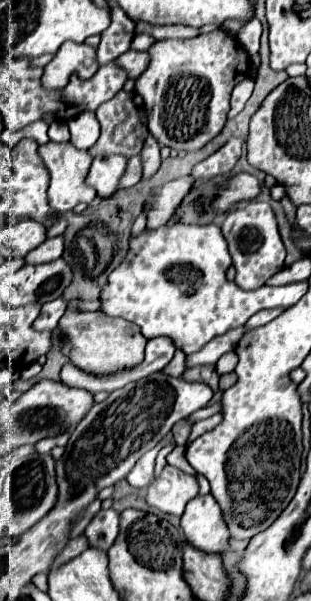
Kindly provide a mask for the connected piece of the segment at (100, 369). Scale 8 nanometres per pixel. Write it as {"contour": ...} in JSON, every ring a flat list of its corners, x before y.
{"contour":[[77,301,67,303,67,313,61,317,61,341,63,341,63,353,73,361,75,367,89,375,113,375,121,369,133,369,143,363,143,351,147,339,141,335,137,325,131,325,129,321,117,319,117,317,103,317,103,313,79,313,75,309]]}

